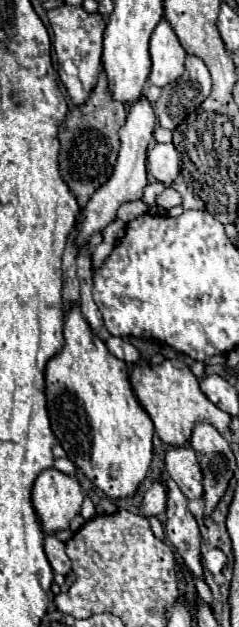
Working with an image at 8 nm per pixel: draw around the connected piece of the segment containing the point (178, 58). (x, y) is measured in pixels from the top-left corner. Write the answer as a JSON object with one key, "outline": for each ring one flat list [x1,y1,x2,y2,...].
{"outline":[[162,19,156,25,150,37,150,57,152,57,152,71,148,81,152,85,164,87,184,73,186,51,166,19]]}

